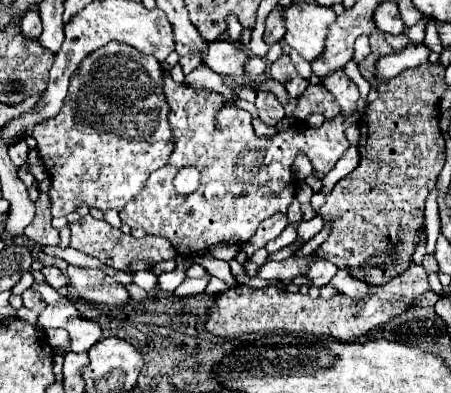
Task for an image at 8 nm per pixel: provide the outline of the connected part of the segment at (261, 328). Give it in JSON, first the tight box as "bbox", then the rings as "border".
{"bbox":[206,264,428,342],"border":[[[412,264],[404,274],[392,278],[384,286],[370,286],[372,292],[364,298],[364,304],[338,294],[330,300],[312,300],[308,294],[282,292],[276,286],[248,288],[222,292],[214,298],[214,308],[210,308],[206,318],[206,328],[214,336],[234,336],[244,332],[288,332],[288,334],[312,334],[322,338],[336,338],[342,342],[354,342],[356,338],[368,334],[372,328],[388,322],[392,316],[402,314],[412,308],[412,300],[426,290],[428,274],[422,266]]]}

